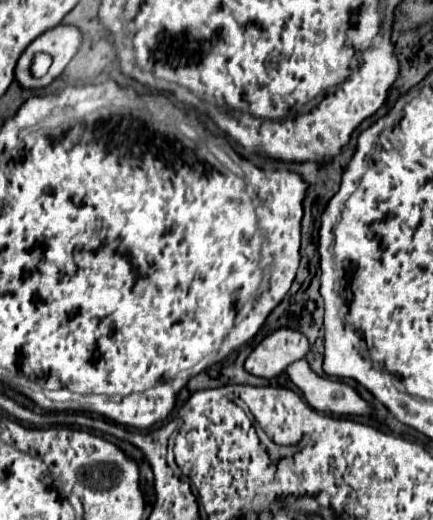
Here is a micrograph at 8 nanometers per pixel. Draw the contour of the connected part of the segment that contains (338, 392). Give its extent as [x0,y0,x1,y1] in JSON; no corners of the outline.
[287,359,373,415]

